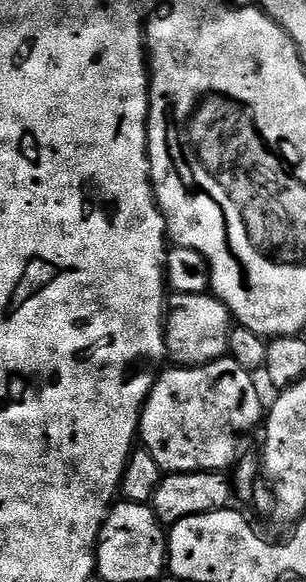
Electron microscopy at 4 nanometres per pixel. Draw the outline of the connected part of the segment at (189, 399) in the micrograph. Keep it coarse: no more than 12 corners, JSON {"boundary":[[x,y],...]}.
{"boundary":[[232,357],[173,365],[141,408],[162,472],[219,471],[263,423]]}

